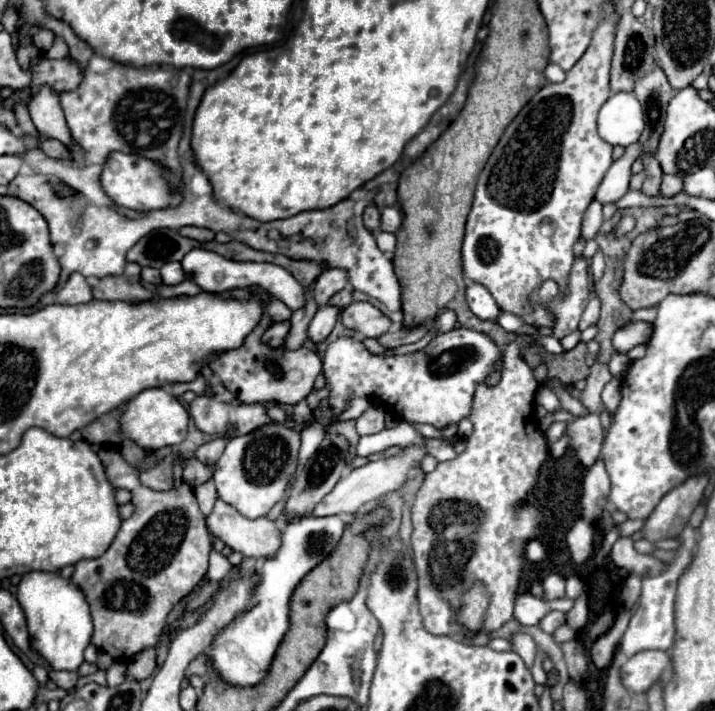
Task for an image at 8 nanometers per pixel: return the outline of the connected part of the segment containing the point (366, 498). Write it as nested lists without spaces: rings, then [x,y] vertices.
[[[405,447],[399,455],[395,457],[389,457],[389,459],[379,459],[379,461],[371,461],[359,469],[353,469],[349,473],[345,473],[339,483],[335,485],[335,489],[331,493],[327,493],[323,497],[323,501],[313,509],[313,517],[325,517],[325,515],[339,515],[339,513],[353,513],[357,511],[359,507],[363,507],[365,503],[371,503],[371,501],[377,501],[381,499],[385,493],[389,491],[397,491],[401,489],[401,485],[405,483],[407,479],[407,471],[413,467],[413,465],[419,465],[421,457],[427,453],[427,449],[423,447]]]

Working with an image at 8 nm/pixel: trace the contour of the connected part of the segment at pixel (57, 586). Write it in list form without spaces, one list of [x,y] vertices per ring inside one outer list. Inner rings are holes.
[[[29,571],[21,577],[21,583],[17,587],[17,599],[27,617],[31,649],[37,651],[53,671],[75,671],[83,663],[83,651],[91,643],[91,635],[93,635],[91,611],[81,587],[65,579],[59,571]]]

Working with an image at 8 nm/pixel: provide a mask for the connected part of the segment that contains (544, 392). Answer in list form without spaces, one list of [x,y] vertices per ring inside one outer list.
[[[541,387],[541,389],[537,391],[535,401],[537,401],[539,405],[543,405],[547,411],[559,411],[559,409],[561,409],[561,403],[559,403],[557,395],[555,395],[551,389],[547,389],[547,387]]]

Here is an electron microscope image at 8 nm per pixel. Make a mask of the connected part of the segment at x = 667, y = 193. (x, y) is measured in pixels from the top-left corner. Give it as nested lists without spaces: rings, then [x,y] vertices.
[[[663,175],[663,183],[661,183],[661,195],[663,197],[675,197],[677,193],[681,193],[681,179],[677,175]]]

